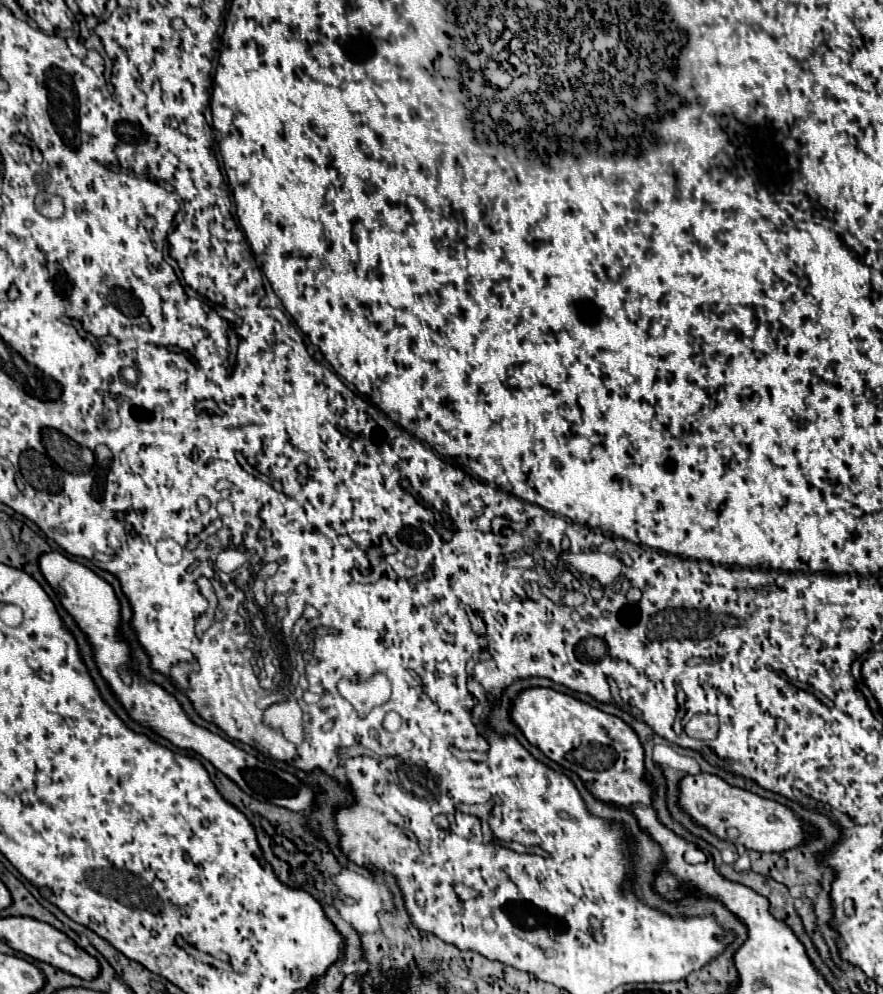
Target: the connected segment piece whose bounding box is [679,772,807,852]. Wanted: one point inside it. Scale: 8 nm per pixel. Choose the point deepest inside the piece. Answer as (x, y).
(764, 825)

